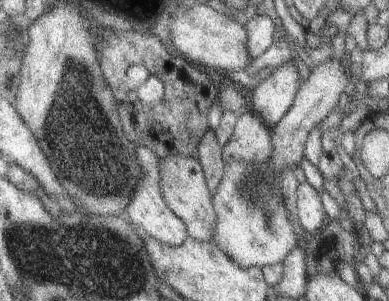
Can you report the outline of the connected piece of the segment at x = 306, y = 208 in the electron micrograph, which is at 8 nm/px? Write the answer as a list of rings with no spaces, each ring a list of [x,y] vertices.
[[[307,181],[298,183],[296,188],[297,214],[300,225],[307,234],[316,233],[328,220],[323,210],[320,192]]]

